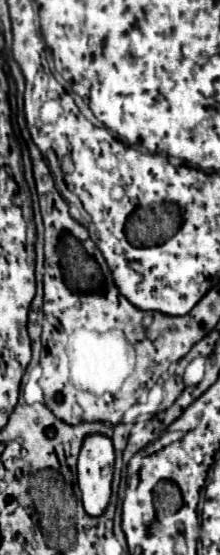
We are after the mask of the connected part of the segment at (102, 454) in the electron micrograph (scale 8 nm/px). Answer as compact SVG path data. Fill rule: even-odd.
M89 435L83 441L77 461L77 483L85 513L91 517L103 515L109 505L113 459L115 455L109 437Z

